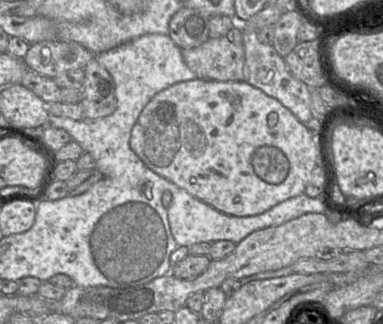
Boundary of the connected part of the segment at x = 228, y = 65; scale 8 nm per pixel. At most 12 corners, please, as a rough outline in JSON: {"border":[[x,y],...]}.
{"border":[[242,24],[181,50],[196,78],[244,81]]}

